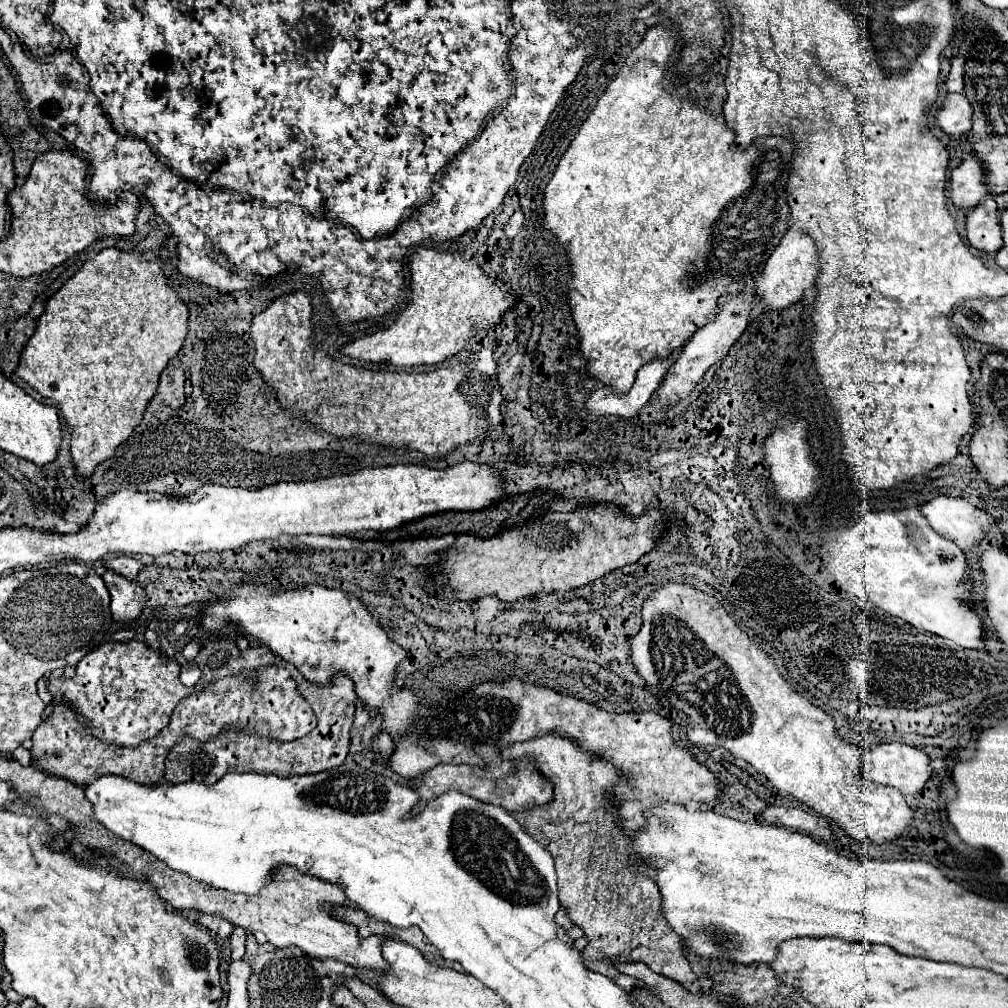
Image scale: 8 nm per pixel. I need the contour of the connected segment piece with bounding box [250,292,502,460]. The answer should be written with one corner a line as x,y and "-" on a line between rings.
294,292
294,294
288,294
288,296
282,296
282,298
276,298
264,312
256,314
254,320
252,320
252,340
256,344
256,358
254,358
254,366
256,370
262,374
262,378
266,380
266,384
270,384
276,392
276,398
280,402
280,406
290,412
292,416
296,418
302,418
306,422
310,422
312,426
316,426
316,430
320,434
332,434
336,438
360,438
362,442
368,442
368,444
378,444
378,446
394,446
394,448
410,448
410,450
416,450
416,452
422,452
430,458
436,458
436,460
442,460
446,458
454,448
458,446
464,446
464,444
482,444
482,440
486,438
486,430
494,424
500,422
500,402
502,402
502,394
500,394
500,386
498,386
498,380
496,380
496,362
492,358
492,346
484,346
480,352
476,352
470,360
466,362
460,362
458,366
450,366
450,368
436,368
432,372
390,372
390,370
364,370
364,368
358,368
358,366
344,366
332,358
328,358
326,354
322,354
320,350
314,350
314,344
312,344
312,322
310,322
310,312
312,312
312,306
310,306
310,296
304,294
304,292

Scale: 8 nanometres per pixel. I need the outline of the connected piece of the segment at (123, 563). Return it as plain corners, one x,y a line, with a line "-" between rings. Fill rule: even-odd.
116,556
104,564
104,570
112,570
128,580
136,580
140,568
142,568
142,562
136,558
130,558
130,556

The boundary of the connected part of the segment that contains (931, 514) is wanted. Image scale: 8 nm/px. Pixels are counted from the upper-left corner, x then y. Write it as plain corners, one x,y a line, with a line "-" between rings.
936,496
932,502
922,504
920,512
936,532
954,540
962,550
978,548
994,524
990,514
964,498
952,496

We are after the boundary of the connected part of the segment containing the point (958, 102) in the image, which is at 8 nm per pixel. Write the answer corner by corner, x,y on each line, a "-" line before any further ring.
948,94
934,116
934,124
952,138
964,136
972,126
972,106
964,94

